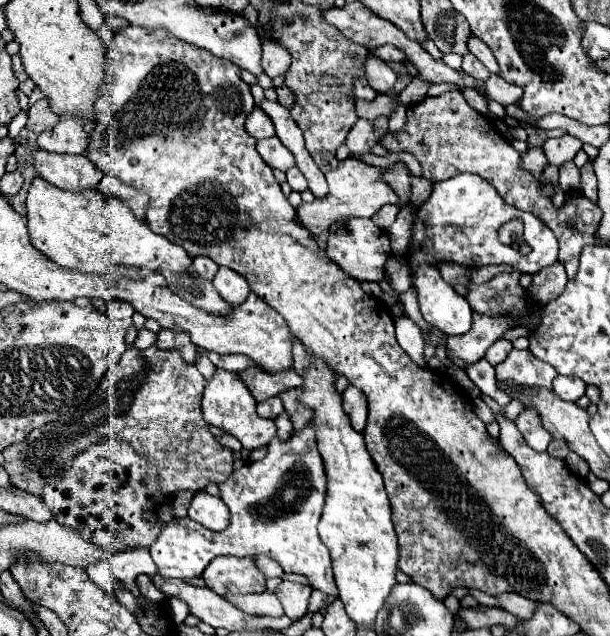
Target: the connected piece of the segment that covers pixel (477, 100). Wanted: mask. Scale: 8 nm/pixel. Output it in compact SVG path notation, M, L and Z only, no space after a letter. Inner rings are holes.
M464 87L462 89L462 93L464 93L464 99L476 109L476 111L480 111L482 115L488 115L488 105L486 105L486 99L476 91L476 89L472 89L472 87Z

